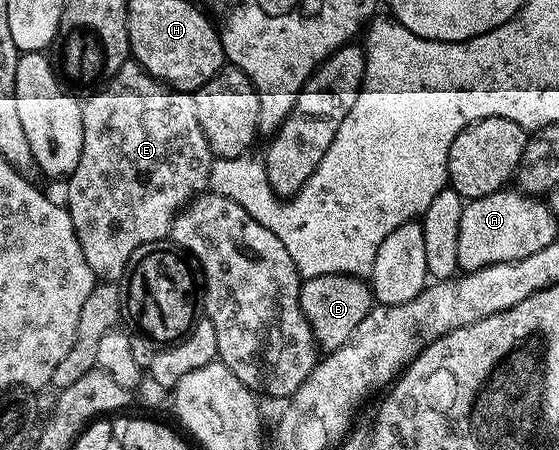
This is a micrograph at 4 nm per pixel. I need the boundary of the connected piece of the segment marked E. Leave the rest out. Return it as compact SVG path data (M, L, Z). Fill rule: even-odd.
M133 58L127 59L117 74L92 92L95 93L81 104L81 158L65 180L65 207L69 218L73 218L81 254L85 254L85 262L89 262L89 270L93 270L96 281L119 282L124 279L133 250L145 246L145 242L168 239L175 215L196 196L208 191L213 157L205 134L201 134L201 122L197 122L194 95L178 92L176 88L153 79Z

